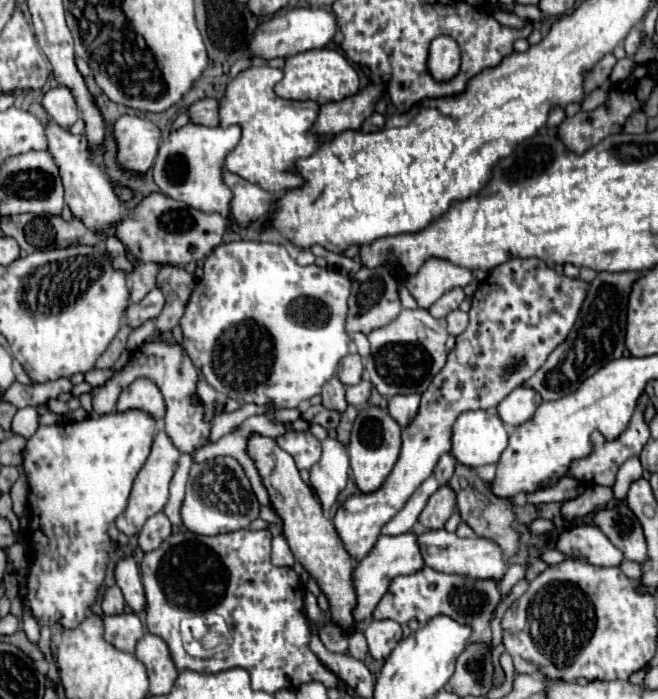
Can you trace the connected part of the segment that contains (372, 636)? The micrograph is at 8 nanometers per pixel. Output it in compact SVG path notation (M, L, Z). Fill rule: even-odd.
M373 620L365 630L365 638L367 638L369 654L375 660L385 660L395 648L395 644L403 638L403 634L401 634L401 626L393 620L379 620L379 622Z

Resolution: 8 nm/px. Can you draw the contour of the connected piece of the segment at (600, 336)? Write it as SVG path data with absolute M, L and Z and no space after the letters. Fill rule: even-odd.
M599 272L595 276L595 280L591 282L589 294L583 302L581 314L571 330L571 334L567 336L567 340L563 344L559 344L551 356L547 358L547 362L525 382L525 386L537 390L543 400L559 400L561 396L567 396L569 392L575 392L581 386L581 380L587 380L593 372L597 372L597 368L603 368L605 364L617 360L623 356L625 352L625 316L627 316L627 294L633 286L633 282L639 278L639 272Z

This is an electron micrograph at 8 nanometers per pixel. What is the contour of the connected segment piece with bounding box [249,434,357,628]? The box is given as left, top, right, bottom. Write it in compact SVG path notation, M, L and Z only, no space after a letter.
M251 436L249 438L249 456L255 460L255 466L267 486L271 496L273 510L283 518L283 536L287 538L291 552L297 562L317 580L321 592L329 600L329 616L337 620L337 624L355 624L353 610L357 606L357 594L353 586L353 564L351 556L345 550L335 526L321 512L321 504L315 500L311 488L301 480L293 458L283 452L273 438Z

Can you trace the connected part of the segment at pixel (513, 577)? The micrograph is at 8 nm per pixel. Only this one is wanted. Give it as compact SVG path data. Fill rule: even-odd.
M511 564L511 568L509 568L509 572L503 576L503 580L499 582L499 592L501 592L501 600L503 598L507 598L507 594L509 594L509 590L517 584L517 580L519 578L523 578L525 576L525 572L527 572L527 564L523 564L523 566L519 566L519 564Z

